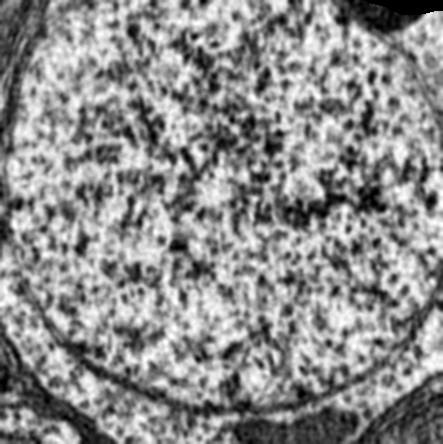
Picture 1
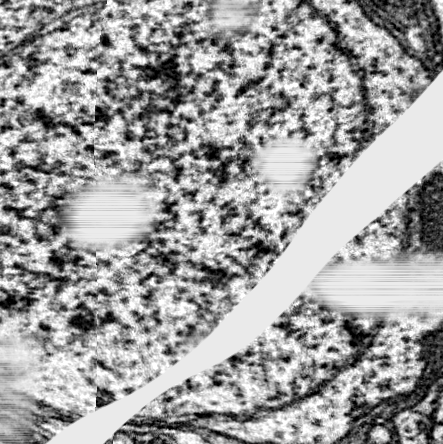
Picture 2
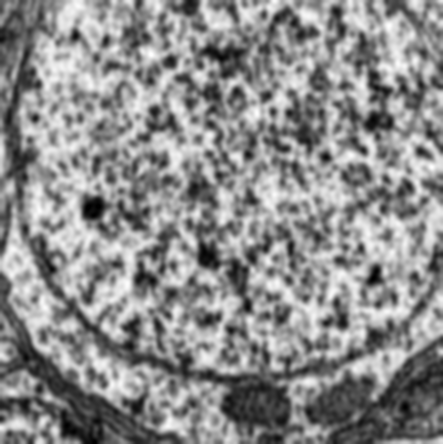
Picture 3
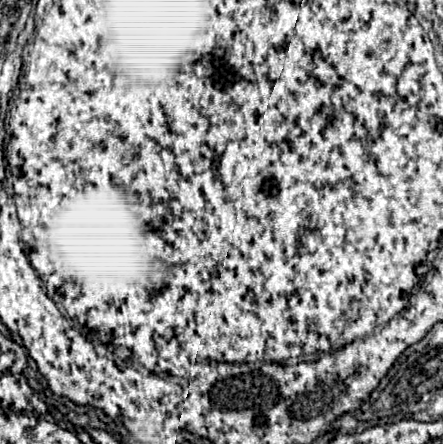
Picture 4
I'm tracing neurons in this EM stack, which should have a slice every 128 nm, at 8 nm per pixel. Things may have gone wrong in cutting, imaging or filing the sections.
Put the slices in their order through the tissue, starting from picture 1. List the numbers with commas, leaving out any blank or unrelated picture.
1, 3, 4, 2

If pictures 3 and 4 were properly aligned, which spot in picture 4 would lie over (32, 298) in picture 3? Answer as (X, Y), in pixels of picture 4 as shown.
(29, 309)

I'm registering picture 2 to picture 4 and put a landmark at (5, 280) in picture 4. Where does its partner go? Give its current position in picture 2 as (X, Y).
(305, 432)

